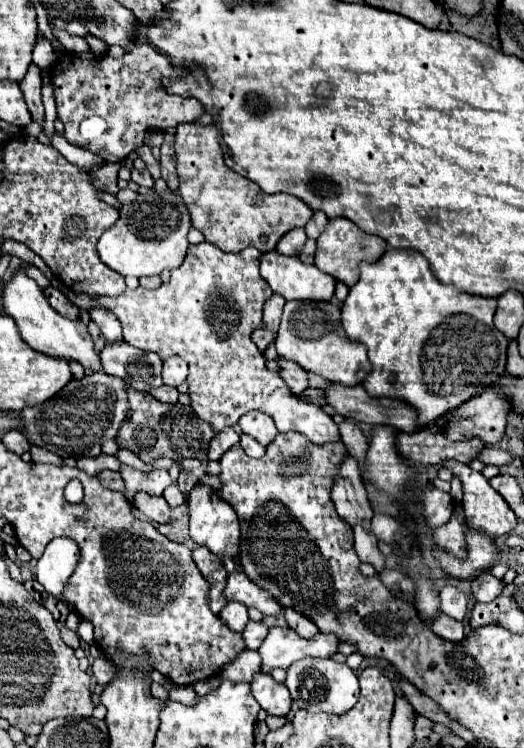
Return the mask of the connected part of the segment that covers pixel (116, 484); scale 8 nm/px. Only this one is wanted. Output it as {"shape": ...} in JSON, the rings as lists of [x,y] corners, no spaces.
{"shape":[[[103,471],[103,473],[99,473],[99,481],[101,481],[103,487],[107,487],[111,491],[123,491],[125,489],[123,479],[121,479],[121,475],[117,471]]]}

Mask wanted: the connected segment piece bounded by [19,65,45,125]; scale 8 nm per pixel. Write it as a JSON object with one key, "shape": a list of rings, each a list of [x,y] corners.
{"shape":[[[31,65],[25,79],[19,85],[21,85],[21,91],[25,95],[27,107],[29,107],[31,115],[33,115],[33,121],[43,125],[45,109],[43,109],[43,103],[41,103],[41,75],[39,73],[41,73],[41,69],[37,65]]]}

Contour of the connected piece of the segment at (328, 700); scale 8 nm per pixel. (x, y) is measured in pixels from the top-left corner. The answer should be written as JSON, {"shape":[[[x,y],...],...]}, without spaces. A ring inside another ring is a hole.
{"shape":[[[301,659],[295,661],[287,669],[287,681],[285,681],[293,703],[299,709],[307,711],[325,711],[325,713],[347,713],[355,707],[359,699],[359,683],[357,673],[347,663],[337,663],[333,659]]]}

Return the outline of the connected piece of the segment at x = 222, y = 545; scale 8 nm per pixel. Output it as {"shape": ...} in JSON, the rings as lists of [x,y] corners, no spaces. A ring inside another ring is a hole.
{"shape":[[[197,483],[191,493],[189,493],[189,531],[191,531],[191,539],[197,545],[207,547],[209,551],[213,551],[219,559],[223,557],[235,557],[239,551],[239,519],[237,513],[233,511],[231,505],[227,505],[223,499],[217,497],[217,493],[203,485]]]}

